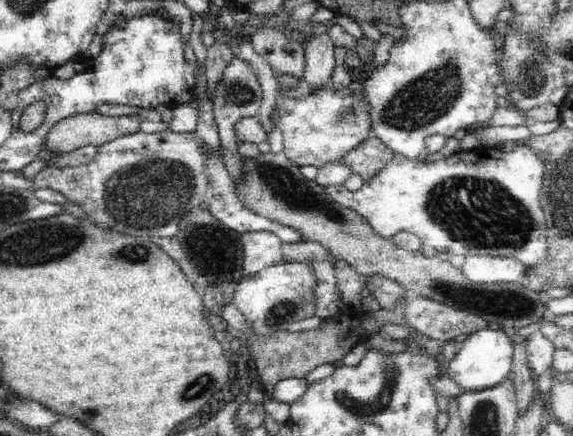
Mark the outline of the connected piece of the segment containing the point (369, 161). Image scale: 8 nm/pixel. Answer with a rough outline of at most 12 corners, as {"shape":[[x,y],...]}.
{"shape":[[367,137],[341,163],[371,180],[394,152]]}

